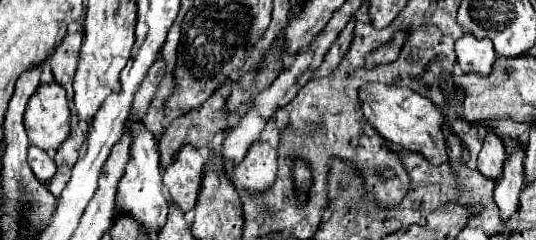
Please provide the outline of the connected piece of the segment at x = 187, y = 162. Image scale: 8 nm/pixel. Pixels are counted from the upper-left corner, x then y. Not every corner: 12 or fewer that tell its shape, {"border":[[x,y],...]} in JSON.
{"border":[[182,146],[164,172],[170,202],[196,206],[204,162]]}

